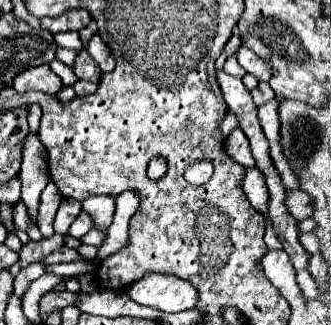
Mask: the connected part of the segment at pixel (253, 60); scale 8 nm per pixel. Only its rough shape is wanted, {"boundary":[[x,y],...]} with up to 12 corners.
{"boundary":[[242,45],[236,53],[238,63],[258,81],[272,77],[268,61]]}

